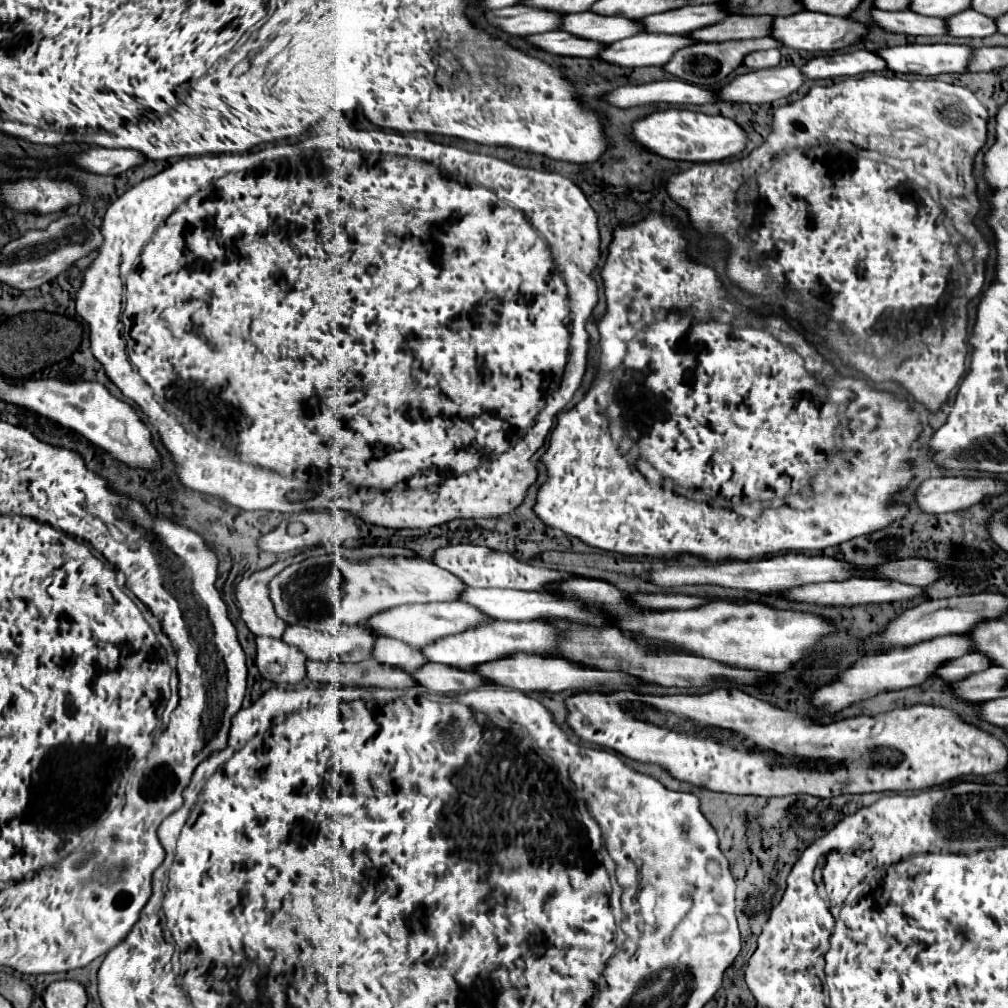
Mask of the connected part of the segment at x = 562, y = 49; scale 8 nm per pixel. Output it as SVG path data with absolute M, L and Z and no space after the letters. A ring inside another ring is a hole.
M567 31L531 35L529 41L539 45L545 51L551 51L557 55L569 55L569 57L599 57L607 47L607 43L599 43L593 39L581 39Z

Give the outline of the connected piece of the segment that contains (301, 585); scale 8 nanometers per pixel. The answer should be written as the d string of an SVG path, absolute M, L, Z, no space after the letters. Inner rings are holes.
M333 553L311 557L303 563L287 567L271 581L271 599L275 603L277 615L281 615L281 619L285 619L289 625L305 623L307 627L313 627L319 609L317 603L321 603L321 607L329 607L339 621L355 625L399 605L459 601L463 589L467 589L467 585L461 583L459 577L419 557L375 557L363 563L349 563L341 555Z

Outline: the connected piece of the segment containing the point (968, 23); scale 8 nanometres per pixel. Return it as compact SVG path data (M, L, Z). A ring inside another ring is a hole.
M967 9L947 19L947 31L953 37L989 37L997 33L997 21L989 15Z

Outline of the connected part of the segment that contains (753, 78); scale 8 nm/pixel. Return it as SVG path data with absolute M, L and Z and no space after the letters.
M799 65L751 71L733 79L721 89L723 101L735 103L773 103L795 93L805 83Z

